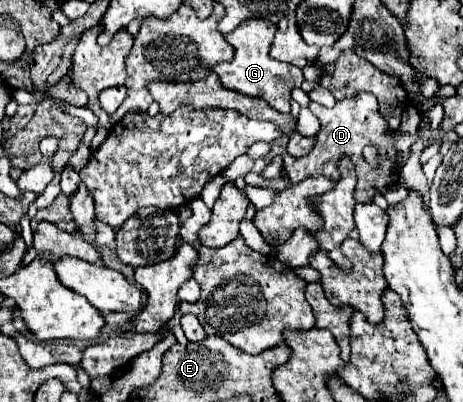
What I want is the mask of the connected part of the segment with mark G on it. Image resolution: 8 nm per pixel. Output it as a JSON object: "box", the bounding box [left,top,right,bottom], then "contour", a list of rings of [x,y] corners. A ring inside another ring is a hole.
{"box":[213,20,303,112],"contour":[[[247,20],[237,26],[233,32],[225,34],[225,40],[235,48],[235,58],[231,62],[217,64],[213,70],[219,74],[219,80],[225,88],[241,92],[245,96],[265,98],[275,110],[289,112],[291,90],[301,86],[303,72],[294,65],[279,60],[271,60],[271,40],[275,36],[275,24],[269,20]]]}

